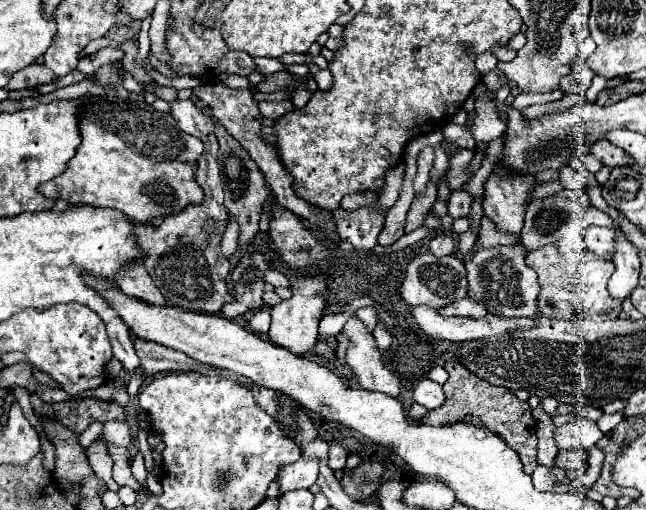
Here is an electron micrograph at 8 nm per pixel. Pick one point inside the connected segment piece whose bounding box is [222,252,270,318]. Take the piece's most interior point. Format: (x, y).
(247, 277)

